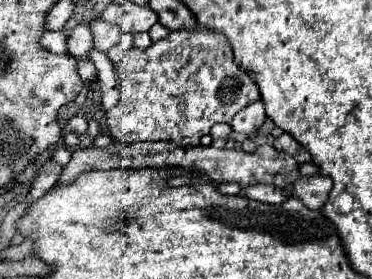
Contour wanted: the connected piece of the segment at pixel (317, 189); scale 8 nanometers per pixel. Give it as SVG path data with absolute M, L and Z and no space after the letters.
M309 176L309 178L297 178L293 184L293 196L299 198L307 208L319 210L331 190L331 180L325 176Z

